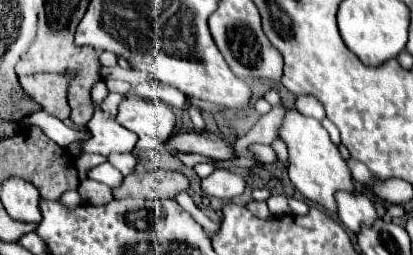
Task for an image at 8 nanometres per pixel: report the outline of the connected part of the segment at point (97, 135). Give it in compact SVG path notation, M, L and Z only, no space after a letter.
M95 105L95 115L87 127L91 131L91 139L83 147L85 153L101 153L107 157L111 153L133 151L137 143L135 133L117 125L115 119L107 117L99 105Z

